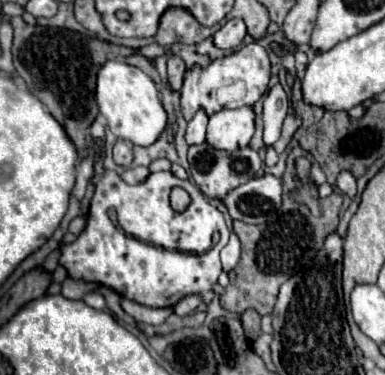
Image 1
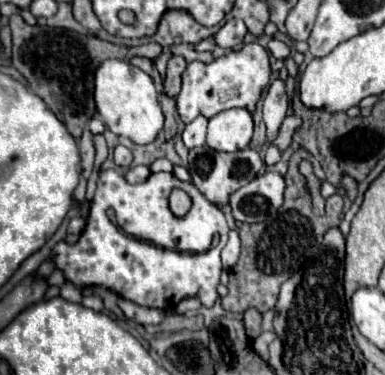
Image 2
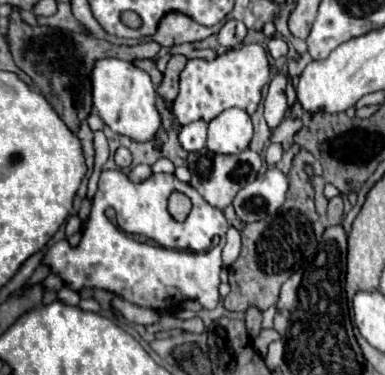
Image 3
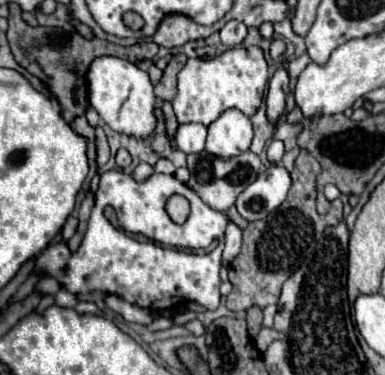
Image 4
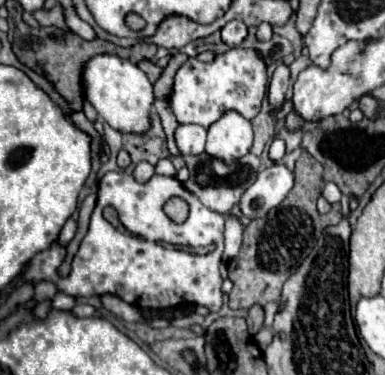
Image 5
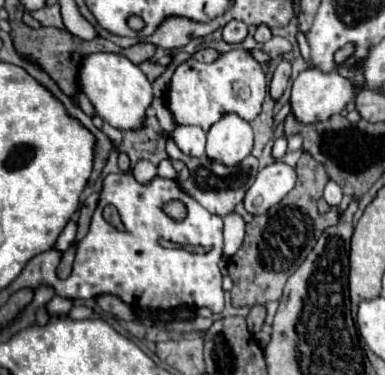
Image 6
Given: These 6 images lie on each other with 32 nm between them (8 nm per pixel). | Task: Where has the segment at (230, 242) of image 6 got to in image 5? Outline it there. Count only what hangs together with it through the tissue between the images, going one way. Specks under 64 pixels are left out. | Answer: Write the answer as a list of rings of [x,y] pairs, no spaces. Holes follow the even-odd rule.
[[[228,214],[226,216],[226,230],[224,230],[224,240],[226,240],[226,248],[224,248],[224,262],[228,262],[232,256],[238,254],[240,244],[242,244],[242,234],[244,234],[244,226],[242,222]]]

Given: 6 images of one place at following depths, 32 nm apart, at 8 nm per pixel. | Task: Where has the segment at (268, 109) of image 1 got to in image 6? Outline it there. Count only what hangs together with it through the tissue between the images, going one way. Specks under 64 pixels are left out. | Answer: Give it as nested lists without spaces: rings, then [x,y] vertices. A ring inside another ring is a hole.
[[[286,58],[280,60],[280,64],[276,66],[274,70],[274,76],[272,76],[272,82],[270,82],[270,94],[272,98],[280,98],[282,92],[286,90],[288,86],[288,78],[290,78],[290,62]]]

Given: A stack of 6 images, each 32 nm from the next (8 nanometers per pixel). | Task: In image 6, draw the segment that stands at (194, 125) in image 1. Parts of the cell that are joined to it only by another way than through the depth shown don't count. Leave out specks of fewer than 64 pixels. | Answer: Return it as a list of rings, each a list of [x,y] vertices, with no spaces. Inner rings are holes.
[[[188,126],[188,128],[176,128],[172,132],[172,138],[176,142],[176,146],[188,154],[188,156],[204,156],[204,146],[206,146],[206,132],[202,128],[196,126]]]

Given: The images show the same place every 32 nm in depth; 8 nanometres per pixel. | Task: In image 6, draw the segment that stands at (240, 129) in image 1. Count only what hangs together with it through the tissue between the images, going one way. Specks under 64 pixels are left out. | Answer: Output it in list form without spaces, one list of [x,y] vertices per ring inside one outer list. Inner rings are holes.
[[[236,114],[222,116],[208,130],[206,156],[228,168],[238,166],[252,152],[252,128]]]

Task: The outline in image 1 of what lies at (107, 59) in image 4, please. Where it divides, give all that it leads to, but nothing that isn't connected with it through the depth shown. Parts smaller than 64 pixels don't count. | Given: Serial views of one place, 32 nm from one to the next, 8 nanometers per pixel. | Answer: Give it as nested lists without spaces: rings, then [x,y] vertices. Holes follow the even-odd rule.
[[[108,60],[96,80],[96,102],[100,114],[108,120],[108,128],[114,136],[130,140],[136,146],[150,146],[158,140],[166,126],[166,112],[160,104],[158,90],[148,74],[120,60]]]

